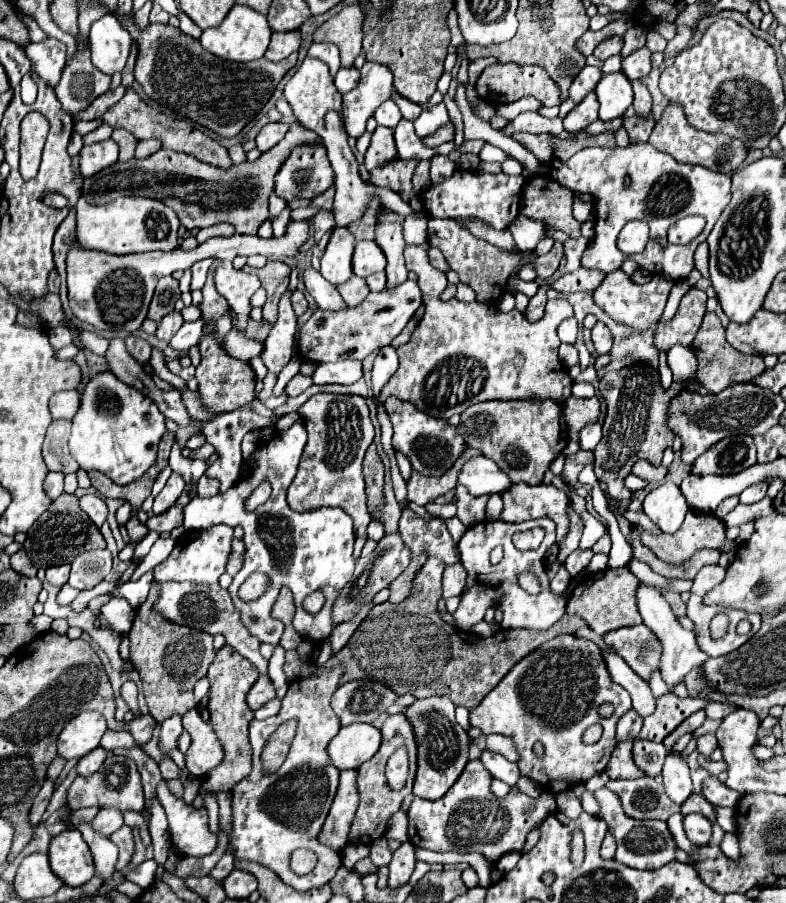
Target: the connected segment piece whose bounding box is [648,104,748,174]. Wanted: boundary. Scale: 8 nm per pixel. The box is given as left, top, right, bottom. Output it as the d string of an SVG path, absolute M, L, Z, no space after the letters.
M668 104L664 108L662 118L656 122L648 142L654 148L658 148L660 152L666 152L666 154L674 156L676 162L698 164L698 166L704 166L704 168L710 168L710 170L716 170L716 172L724 172L724 174L730 174L736 168L740 168L746 154L748 154L748 148L738 138L726 136L722 132L714 132L714 134L712 132L702 132L702 130L696 130L690 124L686 124L686 116L682 114L682 106L678 106L678 104Z

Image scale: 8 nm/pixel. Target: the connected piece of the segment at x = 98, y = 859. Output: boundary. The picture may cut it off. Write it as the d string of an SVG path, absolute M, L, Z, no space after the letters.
M68 810L66 814L62 814L60 818L66 820L68 826L74 826L76 830L82 832L92 856L94 856L94 864L96 864L96 876L102 876L102 880L110 878L114 874L114 864L116 864L116 858L118 858L118 848L116 844L112 844L110 838L102 836L100 832L96 832L92 828L92 822L80 822L80 824L72 824L70 822L70 816L72 816L72 810Z

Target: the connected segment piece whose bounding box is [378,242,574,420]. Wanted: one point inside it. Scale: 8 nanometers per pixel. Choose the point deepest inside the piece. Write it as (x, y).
(455, 358)

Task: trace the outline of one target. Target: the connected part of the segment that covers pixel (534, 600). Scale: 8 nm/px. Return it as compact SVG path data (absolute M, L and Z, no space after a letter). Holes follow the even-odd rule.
M540 518L540 520L530 520L530 522L520 522L520 524L504 524L502 520L484 520L472 528L466 530L466 534L460 538L458 542L458 550L460 550L460 560L468 572L468 580L464 586L464 592L460 594L460 604L454 612L456 622L462 628L472 628L474 624L484 620L484 614L488 608L502 608L503 619L500 624L503 630L508 630L514 621L514 614L517 614L517 622L514 627L531 630L548 630L556 620L560 620L566 614L566 608L569 593L565 592L564 596L556 596L550 592L548 588L548 576L546 576L546 552L548 548L554 544L554 532L556 526L552 524L552 520L548 518ZM530 528L544 528L546 530L546 538L540 544L540 548L536 552L520 552L514 548L512 544L512 534L518 530L530 530ZM494 546L502 546L504 548L504 558L502 562L498 562L496 566L492 566L488 562L488 554ZM530 570L538 576L540 584L542 584L542 592L540 596L530 596L528 592L524 592L518 586L518 574Z

